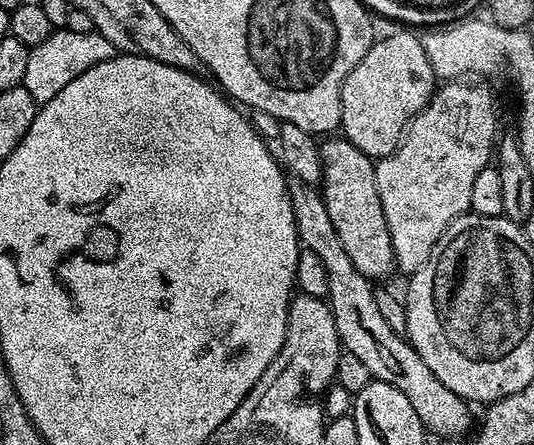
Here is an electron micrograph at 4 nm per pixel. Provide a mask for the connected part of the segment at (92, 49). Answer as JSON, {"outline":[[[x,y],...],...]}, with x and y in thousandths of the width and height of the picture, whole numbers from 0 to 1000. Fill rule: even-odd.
{"outline":[[[125,61],[112,63],[92,76],[77,103],[58,110],[54,121],[54,142],[47,157],[47,175],[41,196],[62,211],[62,220],[75,238],[90,234],[137,175],[152,175],[159,157],[174,157],[189,139],[210,133],[217,124],[215,106],[187,72],[172,70],[159,76],[140,76]]]}

